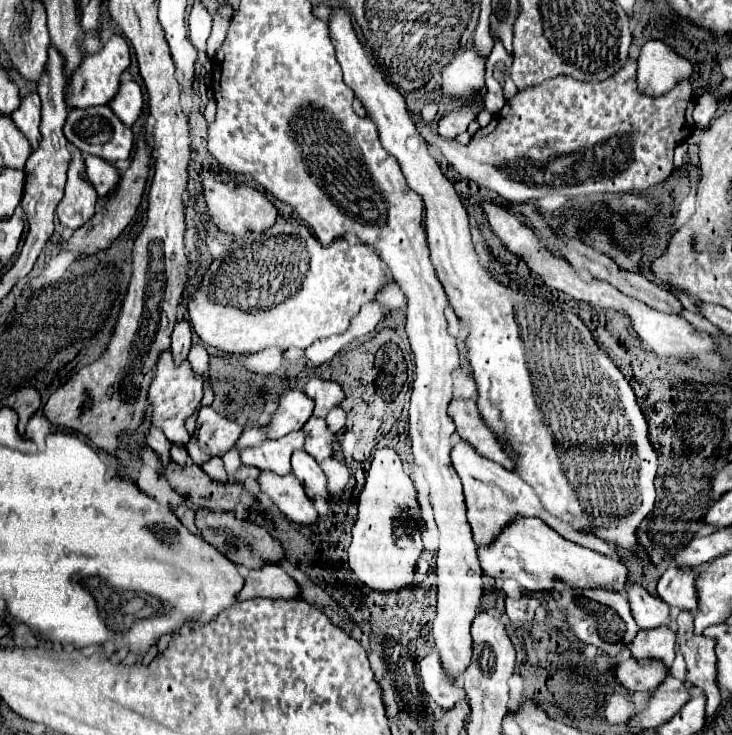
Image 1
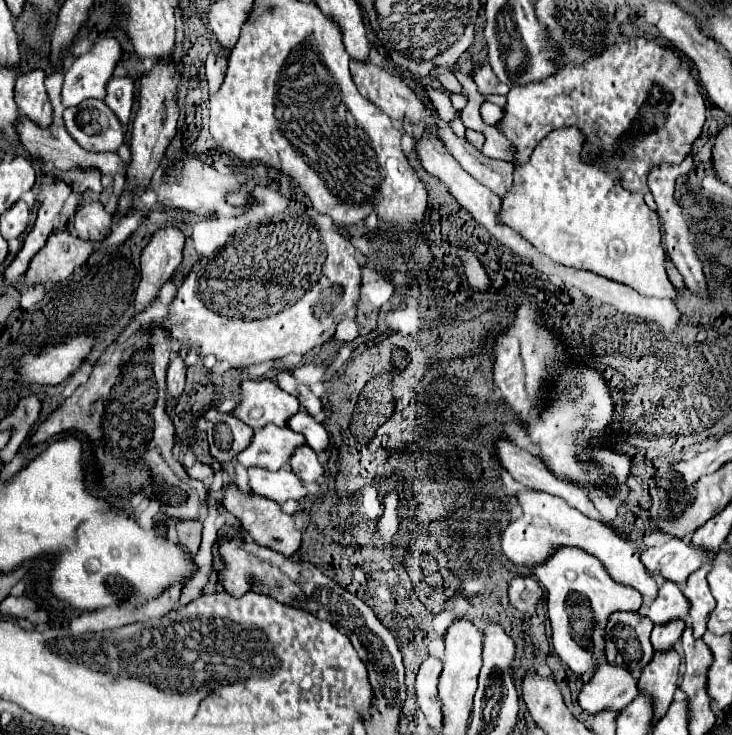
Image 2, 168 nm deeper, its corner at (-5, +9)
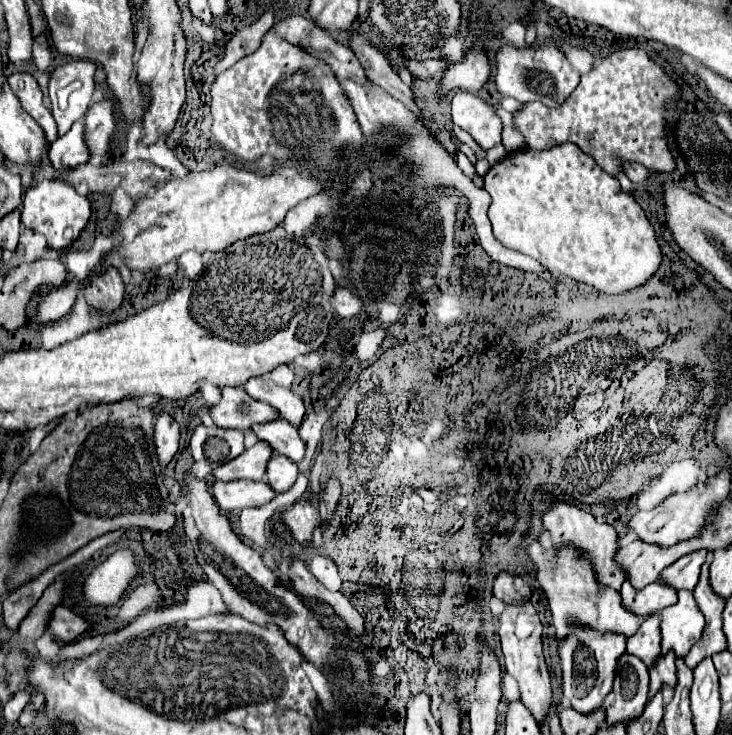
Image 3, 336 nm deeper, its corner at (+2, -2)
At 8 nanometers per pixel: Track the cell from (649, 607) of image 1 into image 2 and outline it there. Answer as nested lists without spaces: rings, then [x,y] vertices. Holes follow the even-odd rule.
[[[676,620],[676,624],[666,624],[664,628],[654,626],[654,630],[652,630],[652,646],[654,646],[654,650],[658,650],[658,652],[672,650],[676,646],[676,642],[680,640],[684,628],[686,628],[684,620]]]

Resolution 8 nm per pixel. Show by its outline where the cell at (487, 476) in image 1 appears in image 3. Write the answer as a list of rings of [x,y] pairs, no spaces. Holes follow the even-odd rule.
[[[537,539],[527,545],[527,555],[537,567],[535,581],[547,597],[557,639],[563,639],[569,633],[569,625],[573,623],[589,625],[597,631],[619,631],[627,637],[631,637],[639,629],[643,619],[637,619],[633,611],[625,611],[625,607],[621,607],[621,595],[617,595],[617,591],[603,587],[603,583],[597,583],[597,575],[593,575],[589,559],[581,559],[577,551],[561,551],[561,547],[547,549]]]

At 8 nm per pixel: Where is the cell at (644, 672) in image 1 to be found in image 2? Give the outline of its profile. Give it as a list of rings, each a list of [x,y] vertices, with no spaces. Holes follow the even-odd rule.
[[[602,664],[594,678],[582,686],[578,694],[578,704],[588,714],[598,714],[604,710],[620,712],[638,694],[640,692],[636,688],[636,680],[628,676],[624,668]]]

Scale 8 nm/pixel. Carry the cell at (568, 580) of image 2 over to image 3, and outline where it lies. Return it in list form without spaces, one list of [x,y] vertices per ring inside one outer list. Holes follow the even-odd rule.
[[[571,627],[569,637],[559,641],[559,661],[563,671],[563,697],[565,703],[575,707],[579,713],[589,713],[603,705],[605,695],[613,687],[617,659],[625,651],[623,635],[597,635],[597,631],[589,631],[589,627]]]

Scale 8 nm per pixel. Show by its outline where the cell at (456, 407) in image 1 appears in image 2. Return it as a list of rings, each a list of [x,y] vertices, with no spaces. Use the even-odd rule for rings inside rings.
[[[498,440],[498,442],[496,442],[496,450],[498,450],[498,458],[500,458],[502,466],[504,466],[504,468],[512,474],[512,478],[514,478],[514,480],[518,480],[522,486],[526,486],[526,488],[530,488],[530,490],[548,492],[548,494],[552,494],[552,496],[558,496],[558,498],[566,500],[572,508],[576,508],[576,510],[580,510],[582,514],[586,514],[588,518],[594,518],[594,520],[604,522],[604,520],[602,520],[602,516],[600,516],[600,512],[594,508],[592,500],[588,498],[588,494],[586,494],[584,490],[580,490],[578,486],[568,484],[568,480],[556,478],[552,472],[548,472],[546,464],[544,464],[544,462],[540,462],[540,458],[532,456],[530,452],[524,452],[524,450],[522,450],[522,448],[518,448],[514,442],[508,442],[508,440]]]

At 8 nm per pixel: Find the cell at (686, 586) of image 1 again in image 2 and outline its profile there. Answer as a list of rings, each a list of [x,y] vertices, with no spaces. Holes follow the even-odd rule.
[[[662,584],[658,590],[656,600],[648,608],[638,610],[640,616],[650,618],[654,624],[668,624],[672,620],[686,620],[688,618],[688,600],[684,600],[684,594],[676,584]]]

